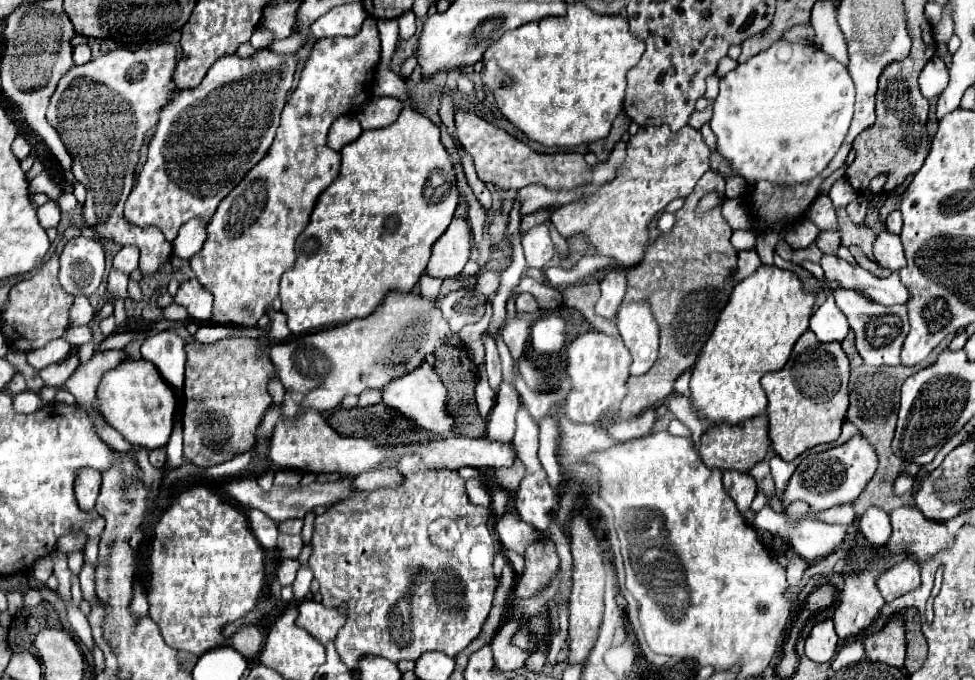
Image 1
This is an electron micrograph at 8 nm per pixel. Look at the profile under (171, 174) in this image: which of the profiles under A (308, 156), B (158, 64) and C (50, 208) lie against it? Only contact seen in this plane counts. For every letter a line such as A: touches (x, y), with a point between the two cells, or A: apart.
A: touches (262, 159)
B: touches (142, 225)
C: apart

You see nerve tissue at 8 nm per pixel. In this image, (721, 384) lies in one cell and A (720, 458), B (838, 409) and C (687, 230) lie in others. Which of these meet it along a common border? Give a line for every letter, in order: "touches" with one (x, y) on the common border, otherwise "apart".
A: touches (740, 421)
B: touches (777, 370)
C: touches (714, 327)

